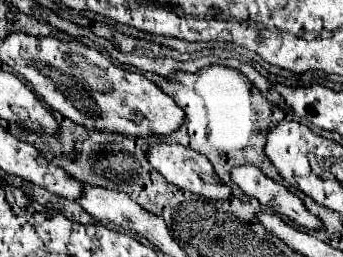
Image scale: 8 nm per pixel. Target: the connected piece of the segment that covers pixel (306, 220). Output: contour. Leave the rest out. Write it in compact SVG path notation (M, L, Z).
M256 165L234 167L230 171L230 179L246 195L258 199L260 205L270 207L270 211L274 211L290 221L296 221L300 227L306 227L306 229L320 227L320 221L310 211L306 211L302 201L292 191L288 191L284 185L268 179Z

